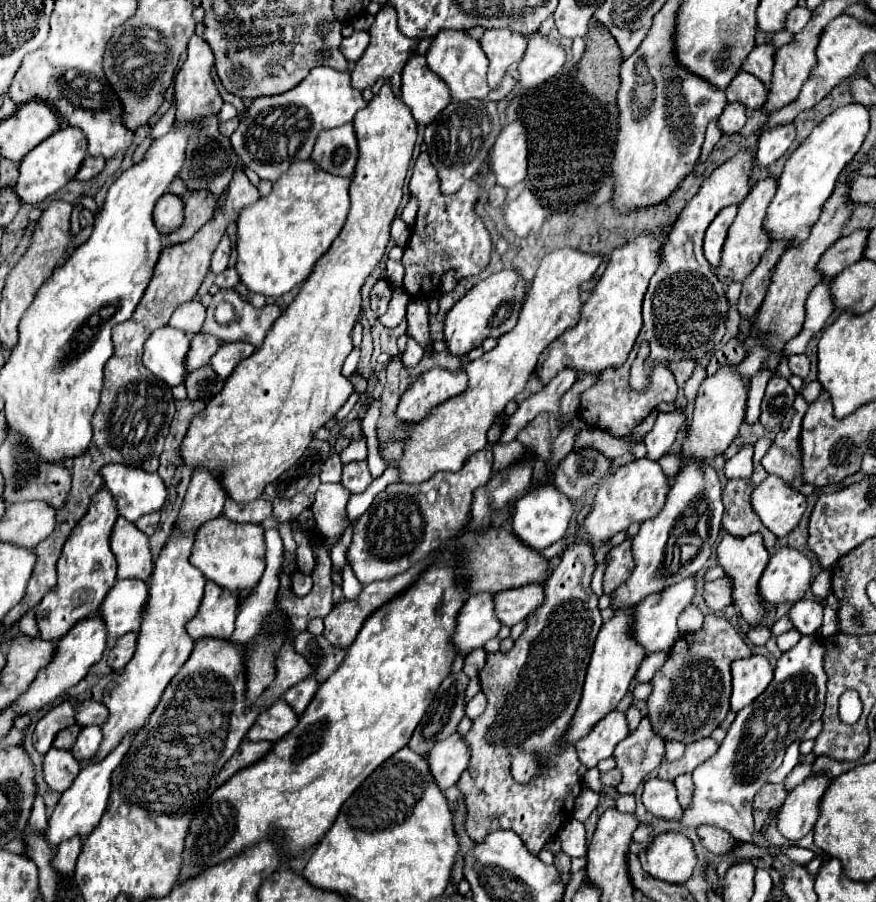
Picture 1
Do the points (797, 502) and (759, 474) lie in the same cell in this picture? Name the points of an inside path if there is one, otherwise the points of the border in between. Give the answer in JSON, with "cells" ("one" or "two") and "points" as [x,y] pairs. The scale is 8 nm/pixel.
{"cells":"two","points":[[769,475],[753,491],[751,505],[754,512],[757,513],[759,519],[763,522],[763,525],[779,539]]}

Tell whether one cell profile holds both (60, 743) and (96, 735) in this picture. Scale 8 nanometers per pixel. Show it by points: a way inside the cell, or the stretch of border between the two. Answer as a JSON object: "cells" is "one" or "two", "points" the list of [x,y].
{"cells":"two","points":[[70,751],[73,748],[74,742],[77,742],[77,737],[79,737],[81,731],[84,728]]}

